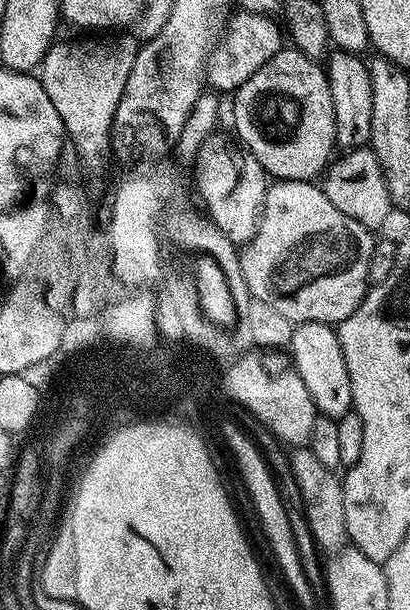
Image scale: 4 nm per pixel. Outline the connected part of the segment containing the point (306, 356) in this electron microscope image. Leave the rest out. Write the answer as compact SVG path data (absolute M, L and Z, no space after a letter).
M301 323L296 326L289 354L295 364L293 370L296 375L305 381L305 389L309 389L309 397L313 397L313 405L320 416L327 416L334 420L339 420L350 413L353 408L353 389L349 381L349 369L345 369L345 353L341 353L341 341L339 340L338 330L330 323Z

